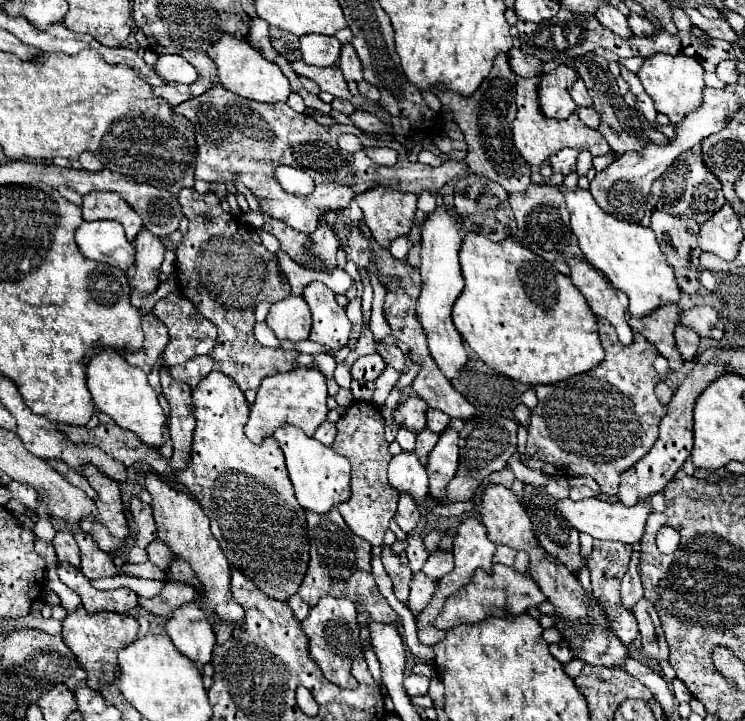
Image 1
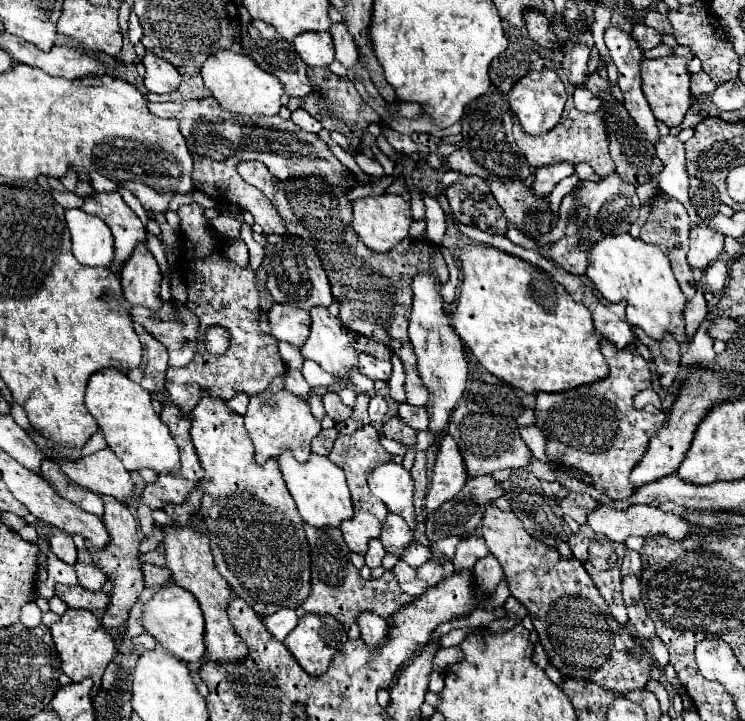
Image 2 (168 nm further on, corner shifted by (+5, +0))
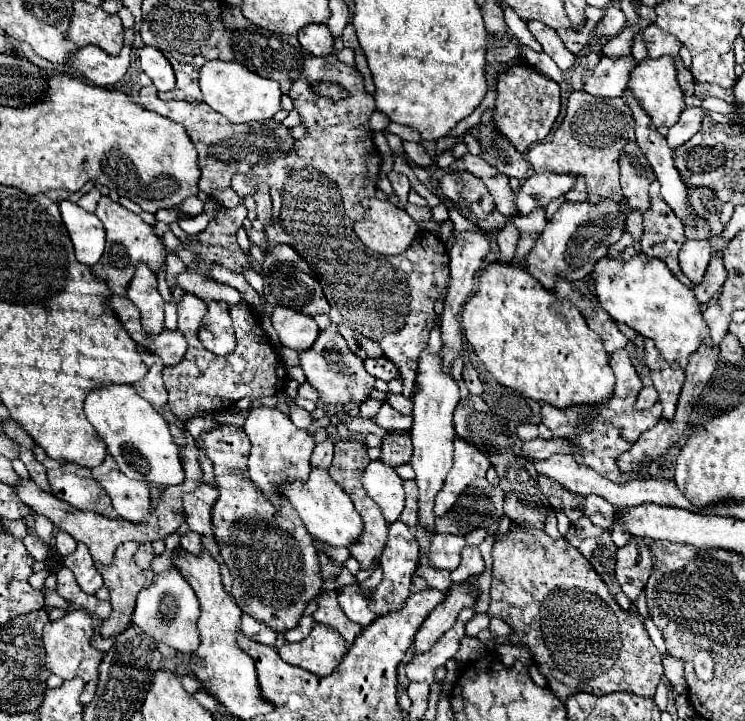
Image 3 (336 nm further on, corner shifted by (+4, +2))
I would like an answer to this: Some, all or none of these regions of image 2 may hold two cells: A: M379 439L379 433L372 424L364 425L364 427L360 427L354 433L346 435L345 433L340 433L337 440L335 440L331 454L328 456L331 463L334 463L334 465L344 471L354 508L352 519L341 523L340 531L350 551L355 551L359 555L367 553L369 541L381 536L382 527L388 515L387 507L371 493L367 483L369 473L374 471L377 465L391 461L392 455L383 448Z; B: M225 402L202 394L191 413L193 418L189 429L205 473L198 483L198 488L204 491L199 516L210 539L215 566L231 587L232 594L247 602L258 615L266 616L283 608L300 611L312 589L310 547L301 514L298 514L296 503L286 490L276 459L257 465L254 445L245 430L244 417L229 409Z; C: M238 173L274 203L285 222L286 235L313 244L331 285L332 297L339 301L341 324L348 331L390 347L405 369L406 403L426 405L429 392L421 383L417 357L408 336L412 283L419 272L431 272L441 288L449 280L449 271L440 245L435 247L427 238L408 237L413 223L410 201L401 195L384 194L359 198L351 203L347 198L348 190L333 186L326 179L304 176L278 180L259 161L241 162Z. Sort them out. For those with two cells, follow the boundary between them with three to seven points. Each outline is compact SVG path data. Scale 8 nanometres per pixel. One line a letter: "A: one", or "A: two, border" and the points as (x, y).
A: one
B: one
C: two, border (352, 203), (351, 227), (371, 250), (387, 252), (403, 238), (407, 237)

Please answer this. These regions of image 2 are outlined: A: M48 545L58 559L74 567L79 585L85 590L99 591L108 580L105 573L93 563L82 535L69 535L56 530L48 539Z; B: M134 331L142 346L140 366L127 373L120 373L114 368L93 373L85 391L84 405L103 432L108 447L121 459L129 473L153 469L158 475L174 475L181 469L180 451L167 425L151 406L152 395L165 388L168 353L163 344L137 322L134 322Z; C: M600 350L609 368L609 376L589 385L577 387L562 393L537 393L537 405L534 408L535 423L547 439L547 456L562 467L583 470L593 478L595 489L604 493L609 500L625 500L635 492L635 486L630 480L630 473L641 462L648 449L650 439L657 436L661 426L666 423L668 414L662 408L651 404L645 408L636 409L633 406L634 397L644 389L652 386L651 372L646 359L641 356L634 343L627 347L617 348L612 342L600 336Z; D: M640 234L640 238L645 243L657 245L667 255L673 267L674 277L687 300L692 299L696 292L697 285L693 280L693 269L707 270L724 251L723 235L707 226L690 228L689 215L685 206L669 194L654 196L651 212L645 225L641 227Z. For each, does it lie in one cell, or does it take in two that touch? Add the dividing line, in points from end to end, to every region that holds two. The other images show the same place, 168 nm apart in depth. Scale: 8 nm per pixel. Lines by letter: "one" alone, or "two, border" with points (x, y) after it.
A: two, border (72, 536), (76, 559), (71, 565)
B: two, border (125, 374), (140, 384), (151, 395)
C: one
D: two, border (690, 228), (688, 248), (685, 256), (686, 262), (692, 269)

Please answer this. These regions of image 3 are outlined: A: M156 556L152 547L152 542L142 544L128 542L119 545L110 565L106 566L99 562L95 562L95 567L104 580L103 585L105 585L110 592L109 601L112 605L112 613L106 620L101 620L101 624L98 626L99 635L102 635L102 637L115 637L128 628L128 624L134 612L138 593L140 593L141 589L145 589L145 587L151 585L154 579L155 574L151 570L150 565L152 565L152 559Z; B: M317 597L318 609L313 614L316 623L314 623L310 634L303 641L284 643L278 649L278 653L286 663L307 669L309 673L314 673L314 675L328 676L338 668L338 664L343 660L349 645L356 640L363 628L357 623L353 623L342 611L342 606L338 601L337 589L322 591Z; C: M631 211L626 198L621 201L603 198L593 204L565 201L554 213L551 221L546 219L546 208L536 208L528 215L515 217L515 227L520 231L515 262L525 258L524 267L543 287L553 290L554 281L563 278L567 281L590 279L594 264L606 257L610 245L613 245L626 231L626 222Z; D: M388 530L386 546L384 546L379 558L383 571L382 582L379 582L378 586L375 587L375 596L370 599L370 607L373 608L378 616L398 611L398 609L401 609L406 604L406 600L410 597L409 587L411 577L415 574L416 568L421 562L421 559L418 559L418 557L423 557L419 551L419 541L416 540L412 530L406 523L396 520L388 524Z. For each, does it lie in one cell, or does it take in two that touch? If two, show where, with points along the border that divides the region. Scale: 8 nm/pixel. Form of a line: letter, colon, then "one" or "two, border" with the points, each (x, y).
A: two, border (140, 544), (133, 555), (133, 559), (142, 568), (150, 570)
B: two, border (316, 623), (328, 624), (349, 644)
C: two, border (548, 221), (535, 240), (525, 258)
D: one

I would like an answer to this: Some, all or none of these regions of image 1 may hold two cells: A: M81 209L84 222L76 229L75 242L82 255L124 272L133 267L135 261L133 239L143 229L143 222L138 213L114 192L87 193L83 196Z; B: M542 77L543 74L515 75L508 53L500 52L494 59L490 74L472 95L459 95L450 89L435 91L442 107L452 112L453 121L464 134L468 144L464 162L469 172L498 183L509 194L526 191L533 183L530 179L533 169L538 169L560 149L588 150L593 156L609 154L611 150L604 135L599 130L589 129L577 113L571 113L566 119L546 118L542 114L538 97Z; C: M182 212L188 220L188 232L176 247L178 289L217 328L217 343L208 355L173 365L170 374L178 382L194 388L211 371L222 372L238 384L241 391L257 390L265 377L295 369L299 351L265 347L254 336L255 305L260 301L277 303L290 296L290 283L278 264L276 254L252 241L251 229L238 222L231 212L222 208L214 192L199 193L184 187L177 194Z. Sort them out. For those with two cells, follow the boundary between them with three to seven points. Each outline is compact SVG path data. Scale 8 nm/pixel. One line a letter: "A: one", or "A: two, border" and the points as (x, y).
A: two, border (84, 221), (105, 218), (115, 219), (122, 225), (125, 236), (132, 242)
B: two, border (517, 76), (514, 87), (516, 113), (511, 126), (511, 139), (517, 152), (532, 169)
C: one

